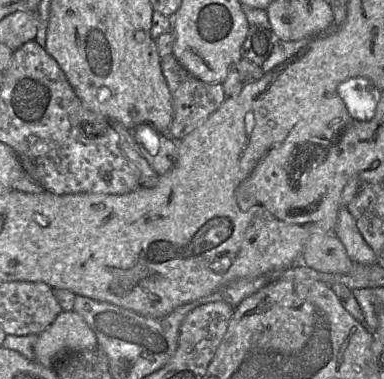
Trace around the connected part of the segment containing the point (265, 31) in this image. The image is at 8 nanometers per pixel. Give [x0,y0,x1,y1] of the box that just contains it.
[241,25,279,66]

